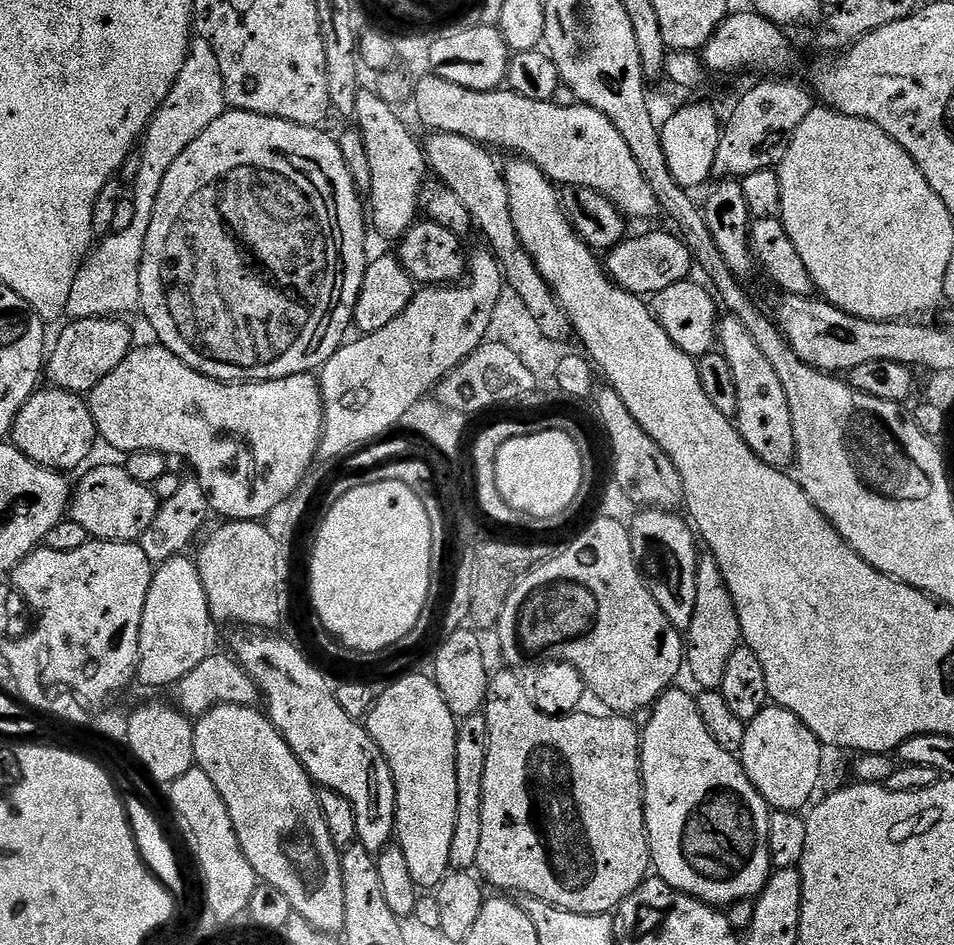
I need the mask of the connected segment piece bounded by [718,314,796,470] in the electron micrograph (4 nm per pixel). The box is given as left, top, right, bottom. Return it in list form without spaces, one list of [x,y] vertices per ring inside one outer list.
[[[728,314],[725,317],[718,324],[718,348],[726,362],[730,362],[734,386],[738,390],[738,410],[734,417],[736,429],[746,446],[750,446],[750,450],[754,450],[762,462],[772,468],[791,469],[796,459],[796,443],[786,390],[782,390],[782,382],[778,382],[778,374],[774,374],[774,366],[770,366],[766,354],[762,354],[754,338],[750,338],[750,330],[746,330],[736,316]]]

